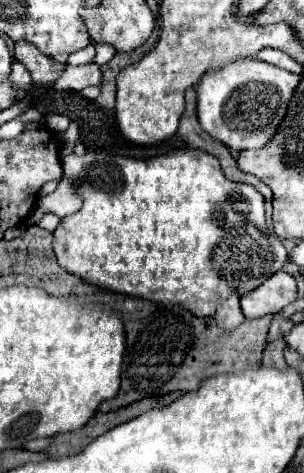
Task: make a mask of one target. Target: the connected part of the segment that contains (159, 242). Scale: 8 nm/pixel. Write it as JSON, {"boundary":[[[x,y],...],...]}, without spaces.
{"boundary":[[[174,149],[174,151],[168,151],[164,155],[156,155],[156,157],[150,157],[150,159],[108,155],[104,151],[86,151],[84,155],[78,157],[72,151],[72,153],[62,157],[62,169],[64,169],[64,177],[70,179],[76,193],[82,197],[82,207],[74,215],[68,215],[58,223],[58,227],[54,231],[54,239],[52,239],[52,249],[56,253],[58,263],[66,271],[70,271],[78,277],[84,277],[88,283],[106,287],[106,289],[116,291],[116,293],[126,293],[126,295],[132,295],[132,297],[150,299],[150,301],[160,303],[160,305],[180,303],[188,311],[196,313],[198,317],[212,317],[214,311],[216,311],[216,303],[218,303],[220,295],[222,297],[228,297],[230,293],[244,295],[244,293],[256,289],[258,285],[262,285],[268,277],[272,277],[276,271],[280,271],[282,265],[288,261],[288,253],[286,253],[284,245],[276,239],[276,235],[270,233],[270,229],[266,225],[264,197],[252,185],[228,181],[224,177],[222,169],[220,169],[218,159],[212,157],[210,153],[202,151],[202,149]]]}

